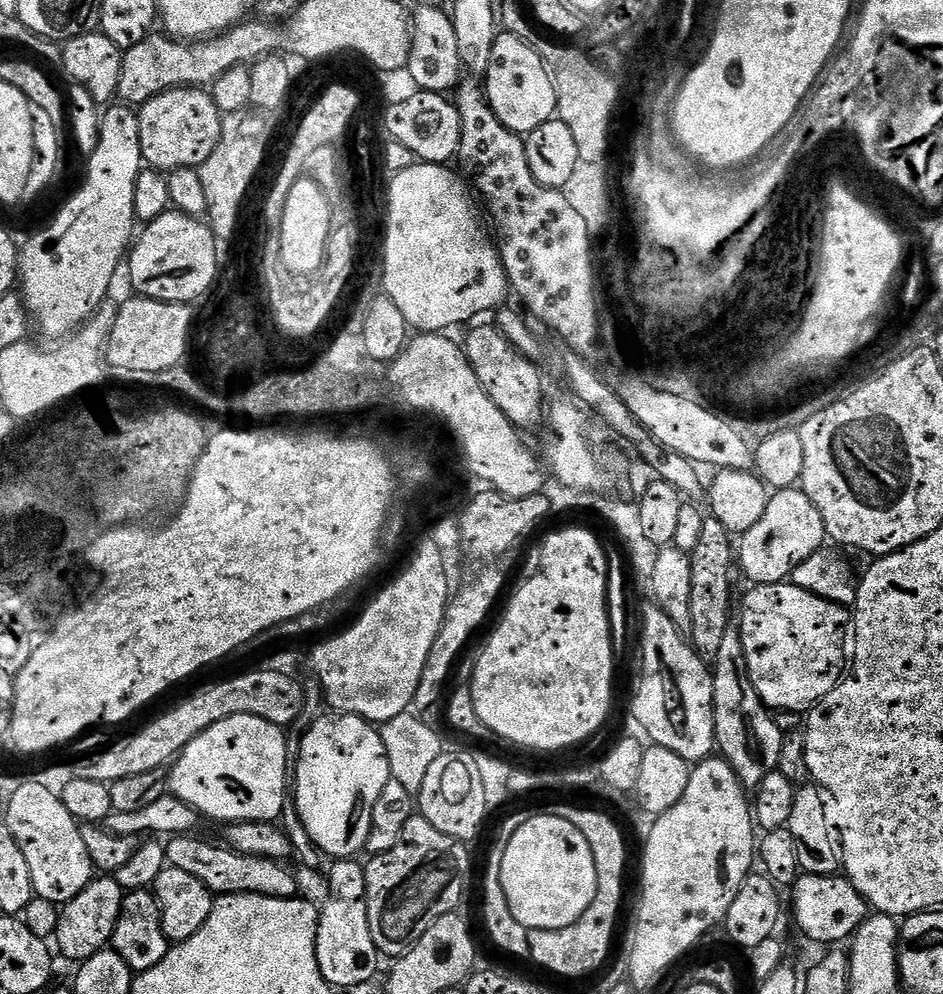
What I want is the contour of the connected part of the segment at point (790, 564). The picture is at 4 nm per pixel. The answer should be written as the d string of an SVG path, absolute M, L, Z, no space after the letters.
M799 487L781 488L769 495L760 521L739 537L738 568L753 585L783 584L796 567L802 566L825 544L826 533L818 506L814 506Z

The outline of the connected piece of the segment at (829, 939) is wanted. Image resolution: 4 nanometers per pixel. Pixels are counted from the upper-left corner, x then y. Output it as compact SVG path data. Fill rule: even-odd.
M802 874L790 889L792 895L792 916L804 936L816 944L836 946L839 940L847 941L856 935L870 915L868 903L854 890L854 886L843 874L835 876L809 876Z

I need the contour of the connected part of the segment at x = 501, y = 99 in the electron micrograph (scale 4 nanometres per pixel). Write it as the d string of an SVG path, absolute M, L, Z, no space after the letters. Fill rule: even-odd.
M504 30L493 43L486 75L486 95L494 114L511 132L527 134L553 119L556 111L556 81L544 60L531 44Z

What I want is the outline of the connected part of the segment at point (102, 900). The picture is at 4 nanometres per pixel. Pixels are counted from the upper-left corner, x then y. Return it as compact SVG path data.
M104 874L93 878L75 898L60 908L58 930L54 937L55 947L68 960L83 962L94 954L105 951L109 947L114 926L118 922L118 914L122 910L125 890L111 875Z

